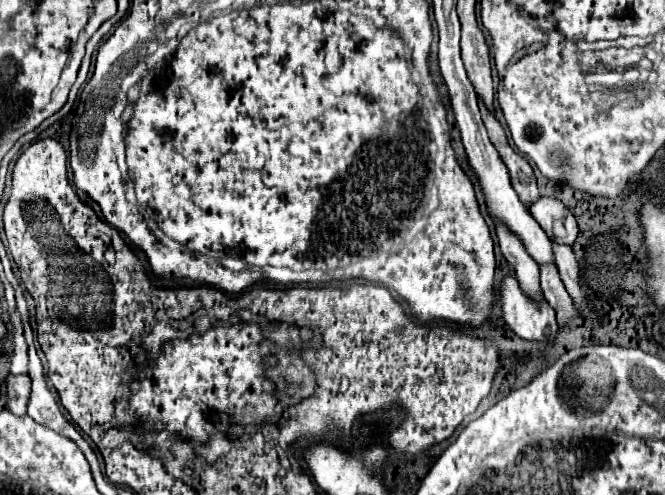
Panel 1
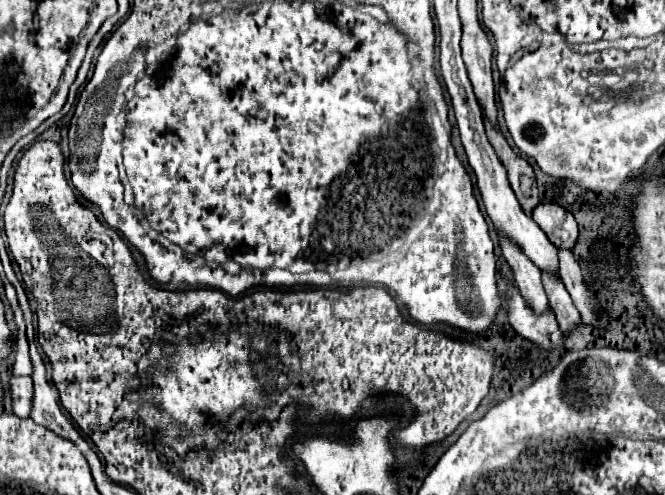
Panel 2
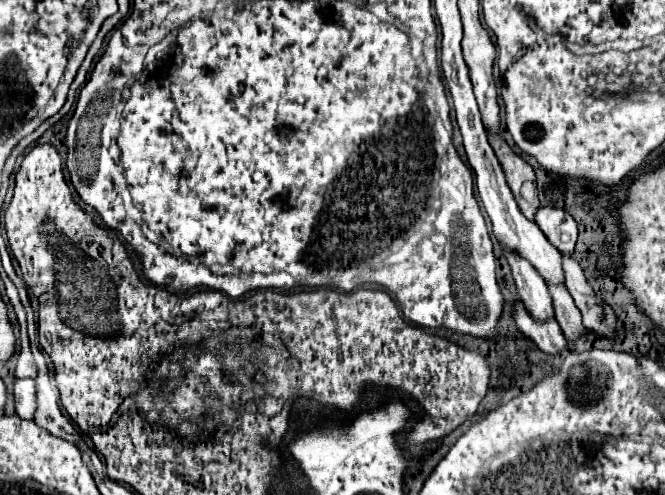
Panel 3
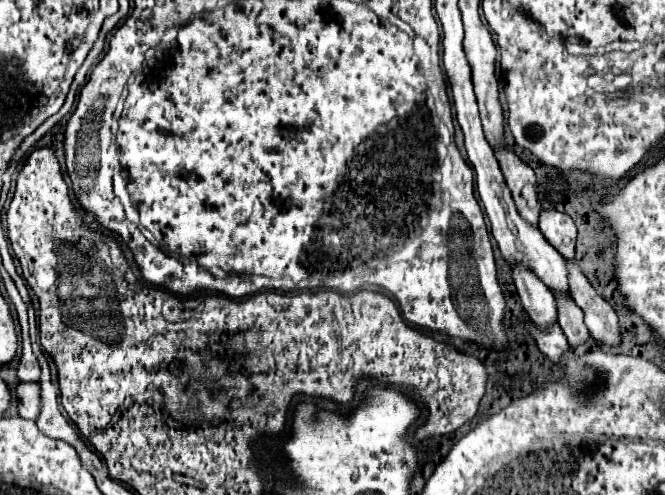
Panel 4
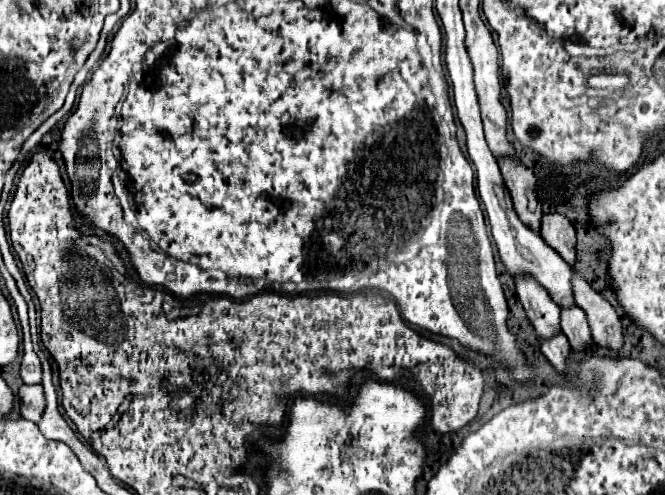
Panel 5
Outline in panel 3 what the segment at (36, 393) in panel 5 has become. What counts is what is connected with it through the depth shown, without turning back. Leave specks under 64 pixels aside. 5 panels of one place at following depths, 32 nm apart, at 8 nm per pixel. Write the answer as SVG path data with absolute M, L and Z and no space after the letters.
M16 380L14 382L14 402L20 418L34 418L36 412L36 382L34 380Z

